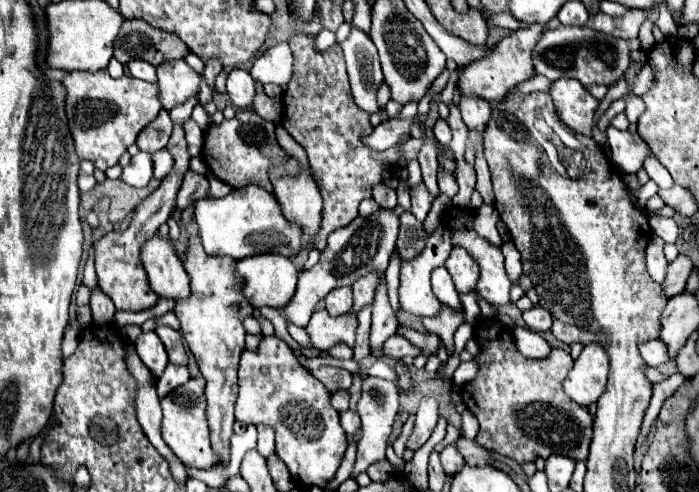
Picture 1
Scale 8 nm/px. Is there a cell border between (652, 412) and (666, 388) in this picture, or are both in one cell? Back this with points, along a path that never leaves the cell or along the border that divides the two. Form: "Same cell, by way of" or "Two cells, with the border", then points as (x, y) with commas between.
Same cell, by way of (658, 397)

